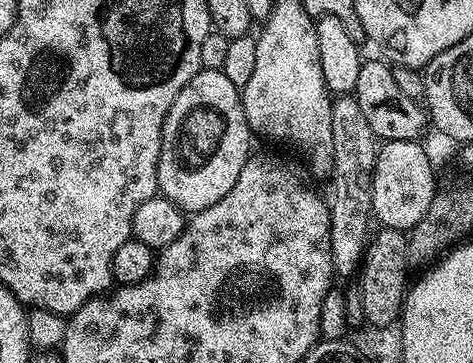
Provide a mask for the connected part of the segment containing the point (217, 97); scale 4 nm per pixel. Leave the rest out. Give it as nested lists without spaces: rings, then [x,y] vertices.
[[[221,70],[196,72],[166,114],[158,162],[159,192],[186,213],[216,205],[236,185],[240,169],[250,160],[250,139],[240,89]]]

